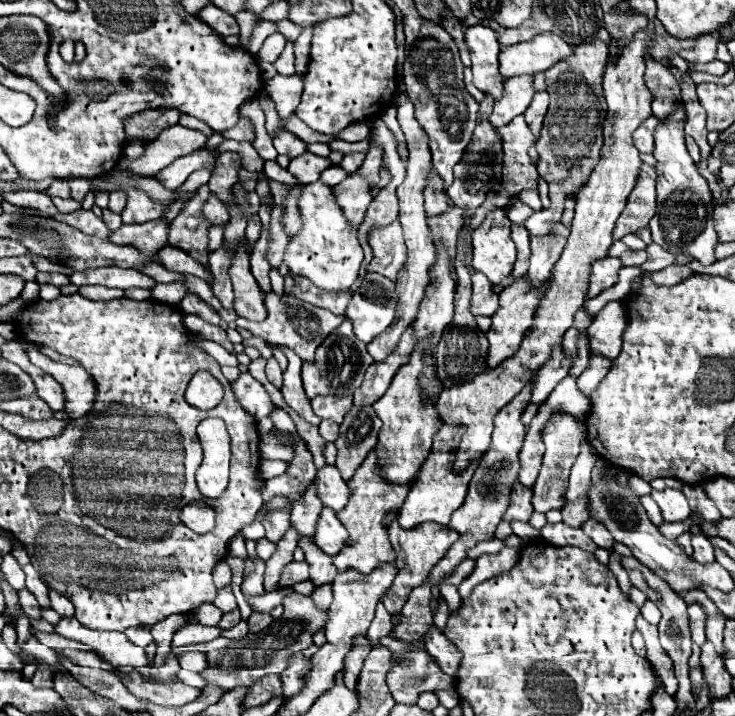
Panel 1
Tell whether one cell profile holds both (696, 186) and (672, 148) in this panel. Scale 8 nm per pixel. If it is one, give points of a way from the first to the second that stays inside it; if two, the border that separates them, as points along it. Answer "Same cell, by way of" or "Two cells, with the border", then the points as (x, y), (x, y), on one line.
Same cell, by way of (681, 179)

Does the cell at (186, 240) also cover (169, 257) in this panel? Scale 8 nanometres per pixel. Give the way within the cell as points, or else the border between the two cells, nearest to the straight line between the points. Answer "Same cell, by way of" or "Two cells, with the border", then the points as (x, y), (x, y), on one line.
Two cells, with the border (168, 245), (183, 250), (184, 252), (186, 252), (186, 254), (189, 254), (196, 262), (199, 262), (210, 273)

